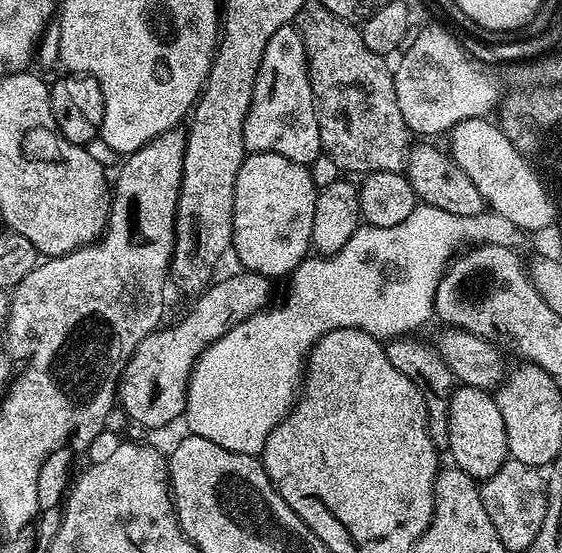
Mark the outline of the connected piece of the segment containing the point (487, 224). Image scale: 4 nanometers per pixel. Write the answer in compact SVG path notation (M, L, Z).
M418 203L412 211L408 219L395 225L394 227L376 227L369 224L359 224L357 231L352 235L352 239L348 239L348 243L344 243L344 247L340 247L338 253L329 255L310 255L306 260L301 261L289 274L288 282L290 286L286 289L286 302L279 309L267 307L258 313L252 314L246 321L236 323L233 327L226 330L224 335L220 335L220 339L216 339L211 345L203 351L198 357L198 361L194 365L194 370L190 376L190 386L186 392L186 412L184 414L184 422L186 421L187 430L190 433L200 435L204 439L212 439L212 443L220 443L220 447L224 447L228 451L236 451L237 453L253 453L261 454L262 449L266 446L268 435L272 435L272 431L277 427L285 417L290 414L294 408L294 402L300 396L302 382L304 380L304 370L306 367L306 359L310 356L310 348L320 340L320 338L328 331L333 329L359 329L368 335L379 339L393 339L403 335L413 334L414 329L418 329L426 320L434 317L434 296L438 290L438 281L442 278L442 274L446 272L447 265L450 264L452 258L463 247L473 247L475 245L499 245L500 247L508 247L515 251L522 251L526 245L527 230L516 227L516 223L511 223L509 219L504 219L504 215L493 211L483 211L477 215L448 215L448 211L440 211L440 207L432 207Z

